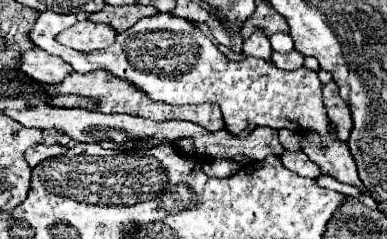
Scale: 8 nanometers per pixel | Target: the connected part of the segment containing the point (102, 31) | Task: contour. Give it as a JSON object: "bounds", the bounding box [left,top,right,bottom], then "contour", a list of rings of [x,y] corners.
{"bounds":[58,19,118,51],"contour":[[[82,19],[76,25],[64,29],[58,35],[58,41],[78,51],[96,51],[96,49],[110,47],[116,41],[116,37],[118,37],[118,31],[112,29],[110,25]]]}

